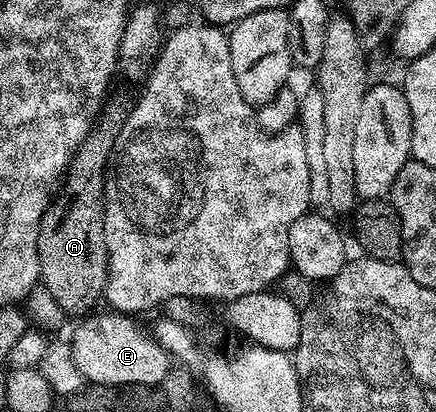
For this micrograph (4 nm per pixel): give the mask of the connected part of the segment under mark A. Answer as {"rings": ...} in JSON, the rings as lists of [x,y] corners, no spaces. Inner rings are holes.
{"rings":[[[101,118],[88,132],[66,173],[61,193],[53,200],[40,222],[39,267],[43,288],[54,297],[63,312],[84,315],[91,312],[108,287],[108,250],[105,237],[105,181],[107,166],[119,131],[116,121]]]}

